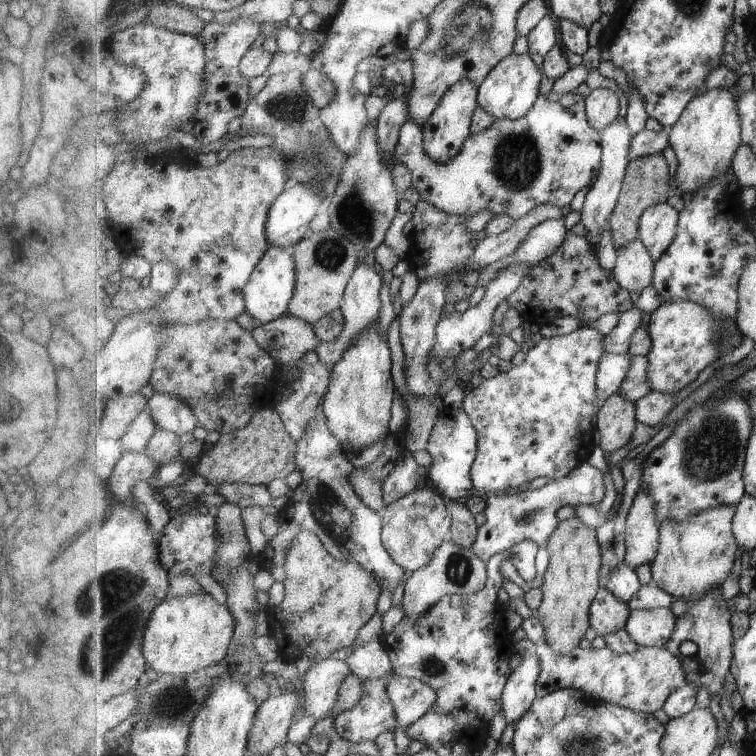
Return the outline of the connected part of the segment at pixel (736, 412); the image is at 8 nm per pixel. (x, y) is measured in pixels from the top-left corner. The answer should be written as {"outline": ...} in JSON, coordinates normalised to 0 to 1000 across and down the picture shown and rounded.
{"outline":[[[950,513],[930,534],[919,536],[911,542],[903,554],[897,557],[890,574],[873,587],[873,591],[864,594],[849,614],[849,648],[856,649],[866,664],[869,688],[874,693],[877,689],[903,692],[937,672],[955,668],[974,671],[985,659],[985,602],[997,565],[997,550],[989,530],[991,519],[981,520],[975,515],[954,516],[956,513]]]}

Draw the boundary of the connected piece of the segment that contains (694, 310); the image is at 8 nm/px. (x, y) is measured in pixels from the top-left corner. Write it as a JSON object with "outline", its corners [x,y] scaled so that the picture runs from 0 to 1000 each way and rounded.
{"outline":[[[885,398],[865,414],[854,434],[862,447],[862,459],[854,471],[858,478],[857,499],[864,519],[893,522],[946,476],[964,468],[980,455],[983,442],[972,425],[947,419],[939,409],[914,398]]]}

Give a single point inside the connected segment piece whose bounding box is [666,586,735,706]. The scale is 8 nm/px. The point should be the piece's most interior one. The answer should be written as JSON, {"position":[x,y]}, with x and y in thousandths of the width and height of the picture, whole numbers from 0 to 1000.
{"position":[931,844]}

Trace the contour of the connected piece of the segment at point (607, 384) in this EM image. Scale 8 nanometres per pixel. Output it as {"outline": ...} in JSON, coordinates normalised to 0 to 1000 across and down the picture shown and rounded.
{"outline":[[[803,466],[796,471],[788,497],[790,529],[795,538],[812,521],[819,520],[835,487],[836,474],[832,468],[815,470]]]}

